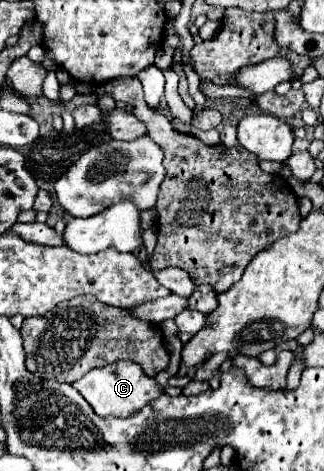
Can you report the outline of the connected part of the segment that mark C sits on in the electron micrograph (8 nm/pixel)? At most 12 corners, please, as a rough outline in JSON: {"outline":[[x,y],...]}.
{"outline":[[137,364],[93,368],[73,388],[99,416],[129,416],[163,394]]}

